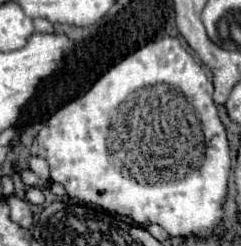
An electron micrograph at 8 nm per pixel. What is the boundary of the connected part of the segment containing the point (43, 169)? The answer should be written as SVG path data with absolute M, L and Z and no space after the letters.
M31 158L31 170L43 178L43 180L49 180L49 164L43 160L43 158Z

